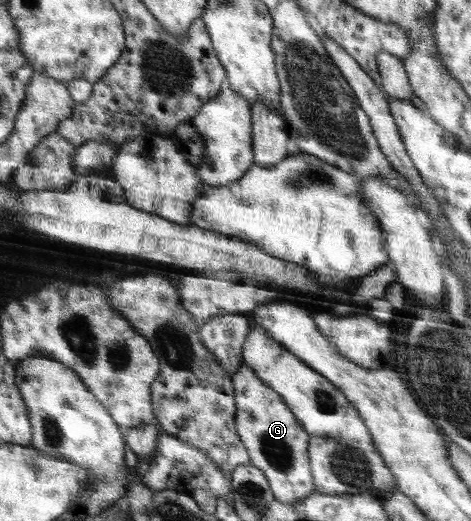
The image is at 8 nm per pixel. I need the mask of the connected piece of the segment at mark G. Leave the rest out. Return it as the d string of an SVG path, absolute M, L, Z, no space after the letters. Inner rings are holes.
M242 363L240 368L232 374L233 386L236 388L237 402L237 432L240 433L244 447L248 449L251 465L258 467L264 473L273 498L281 503L296 503L308 498L314 493L312 485L312 469L308 465L308 439L310 435L302 428L297 416L285 402L285 399L266 384L250 366Z

